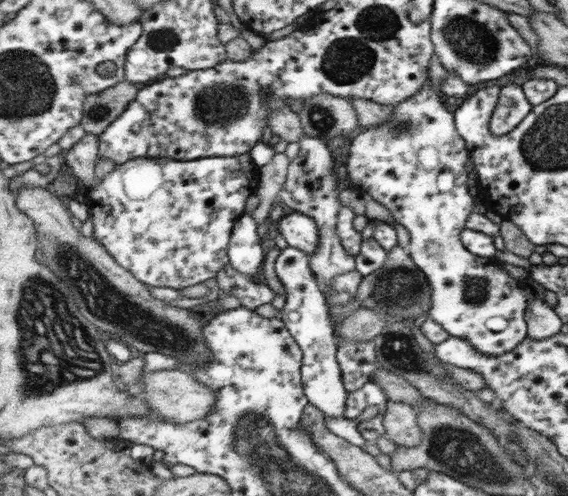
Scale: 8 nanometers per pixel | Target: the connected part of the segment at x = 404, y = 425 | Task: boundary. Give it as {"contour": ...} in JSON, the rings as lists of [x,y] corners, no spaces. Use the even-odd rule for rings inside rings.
{"contour":[[[389,401],[380,418],[384,436],[395,444],[414,447],[422,441],[423,432],[419,427],[415,408]]]}

